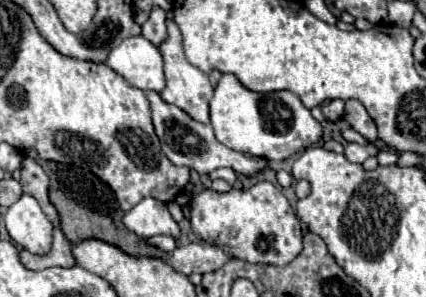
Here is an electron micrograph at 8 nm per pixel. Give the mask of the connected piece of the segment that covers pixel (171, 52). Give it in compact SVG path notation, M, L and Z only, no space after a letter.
M167 18L167 38L159 44L159 52L161 52L163 60L165 60L165 78L167 78L167 86L161 92L161 98L165 102L175 104L181 110L185 110L193 120L203 122L203 124L209 124L209 100L211 100L213 88L209 84L207 74L203 74L199 68L191 66L185 60L183 46L181 46L181 32L179 32L177 24L173 20L169 20L169 18Z

